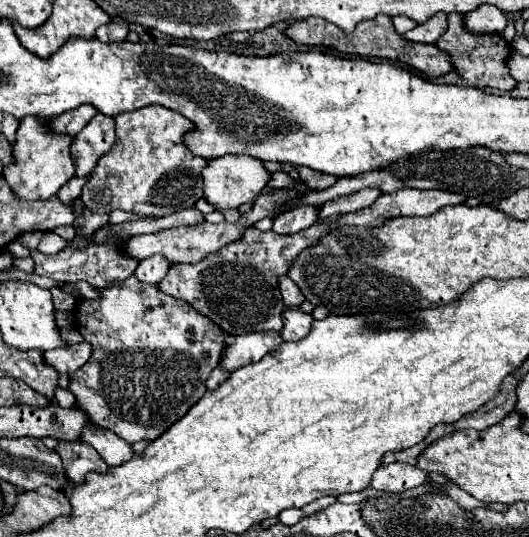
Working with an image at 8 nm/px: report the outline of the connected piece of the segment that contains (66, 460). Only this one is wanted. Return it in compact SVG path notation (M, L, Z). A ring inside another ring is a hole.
M61 441L55 451L61 455L65 473L73 483L81 483L85 479L85 473L89 473L89 471L101 471L101 473L107 471L105 461L87 443Z

